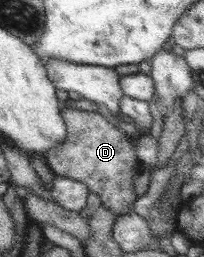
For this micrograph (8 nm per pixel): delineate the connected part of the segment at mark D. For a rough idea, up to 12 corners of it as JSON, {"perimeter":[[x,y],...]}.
{"perimeter":[[59,108],[47,167],[129,214],[141,161],[96,111]]}

